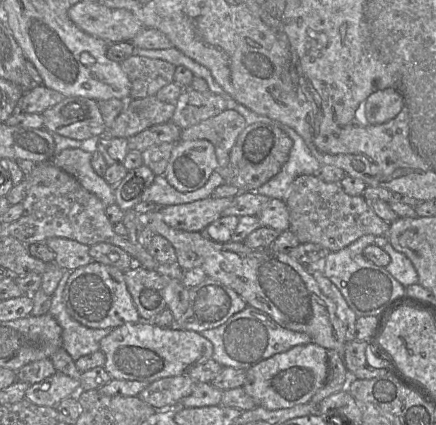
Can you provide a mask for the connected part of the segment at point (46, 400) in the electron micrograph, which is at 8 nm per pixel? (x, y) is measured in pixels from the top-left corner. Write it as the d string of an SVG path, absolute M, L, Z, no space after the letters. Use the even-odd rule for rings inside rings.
M56 372L44 381L30 385L25 398L38 406L56 408L62 400L76 396L80 390L80 380Z

